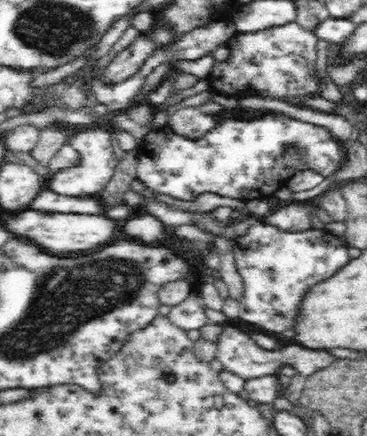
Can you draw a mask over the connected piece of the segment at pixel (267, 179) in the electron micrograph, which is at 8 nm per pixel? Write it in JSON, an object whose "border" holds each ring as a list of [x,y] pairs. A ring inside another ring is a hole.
{"border":[[[277,113],[277,115],[265,115],[253,121],[231,121],[225,119],[217,123],[211,131],[207,131],[199,139],[187,139],[171,129],[157,129],[150,131],[149,139],[139,141],[135,149],[137,158],[136,175],[146,187],[152,189],[155,193],[169,195],[181,201],[197,201],[199,195],[203,193],[215,193],[225,199],[257,199],[257,197],[267,197],[273,191],[279,189],[281,185],[287,183],[291,177],[288,169],[284,169],[284,163],[281,165],[282,153],[287,144],[299,147],[307,165],[303,165],[301,170],[313,167],[321,172],[323,177],[328,177],[336,173],[343,165],[345,153],[343,143],[335,138],[327,129],[317,127],[313,123],[301,123],[287,115]]]}

